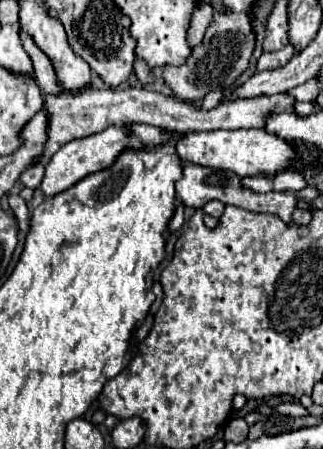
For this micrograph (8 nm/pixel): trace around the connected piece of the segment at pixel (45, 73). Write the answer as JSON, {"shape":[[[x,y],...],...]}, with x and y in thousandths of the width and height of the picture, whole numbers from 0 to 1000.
{"shape":[[[65,76],[65,89],[71,89],[71,102],[84,111],[84,120],[96,125],[102,134],[102,165],[108,165],[108,178],[127,196],[133,209],[220,209],[220,214],[238,214],[263,200],[189,200],[189,187],[176,183],[176,165],[164,156],[164,143],[152,138],[152,129],[108,102],[108,94],[84,80],[84,76]]]}

